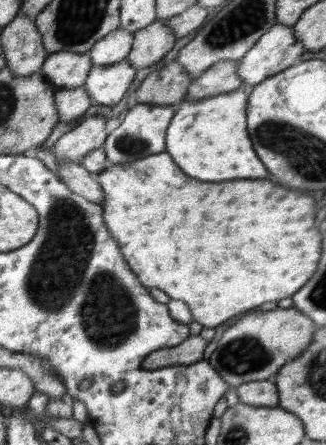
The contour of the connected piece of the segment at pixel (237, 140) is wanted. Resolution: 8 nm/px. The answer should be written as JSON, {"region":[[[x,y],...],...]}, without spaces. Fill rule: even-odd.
{"region":[[[242,84],[234,91],[194,101],[184,99],[175,106],[175,115],[167,127],[165,151],[184,173],[200,181],[262,179],[268,175],[246,131],[246,109],[252,88]]]}

